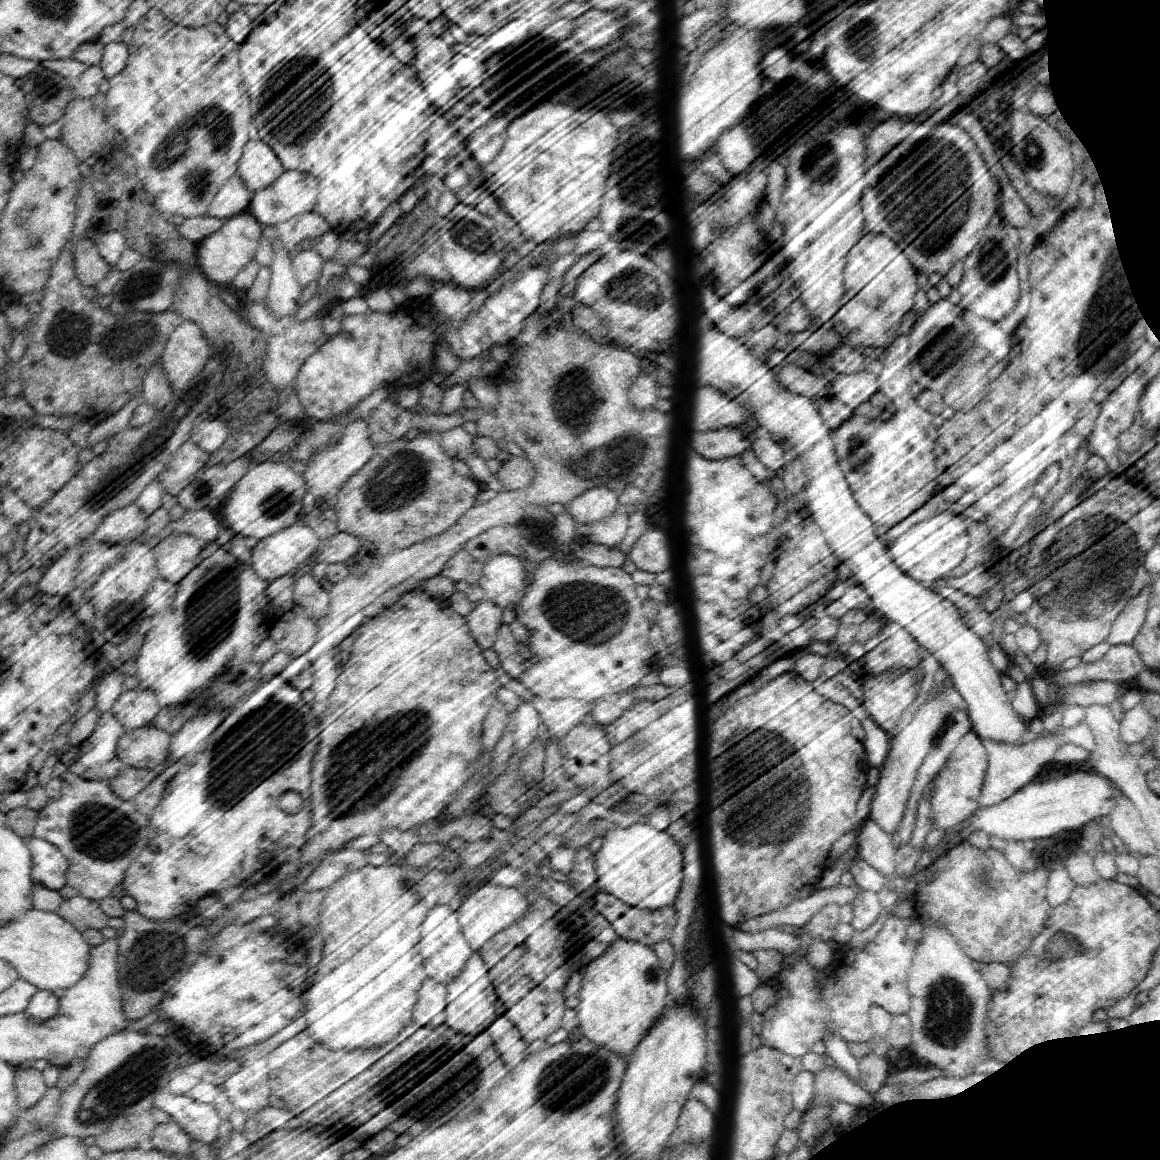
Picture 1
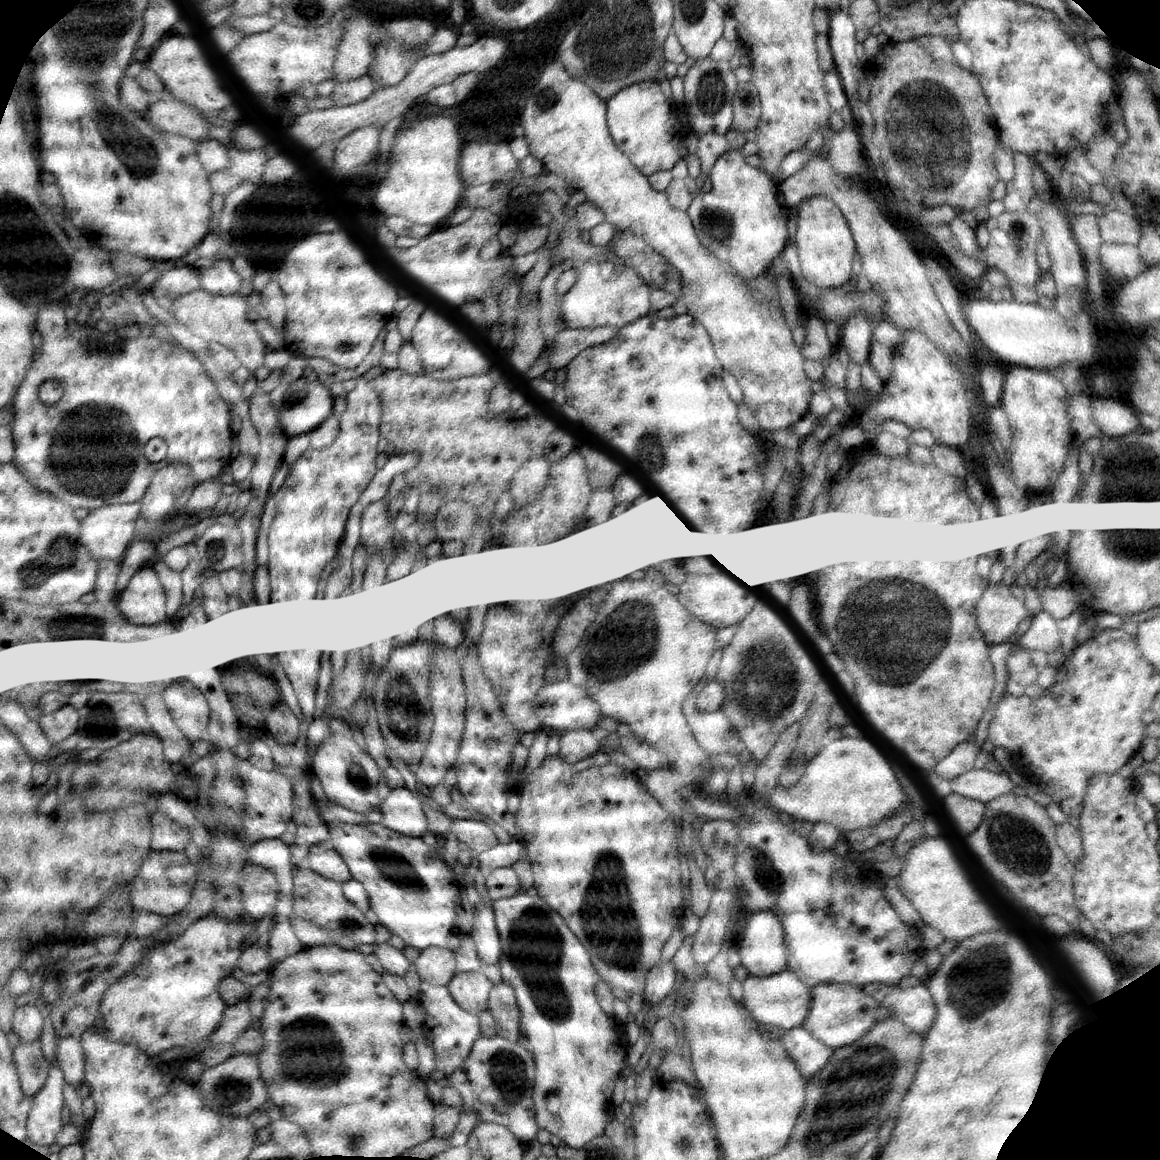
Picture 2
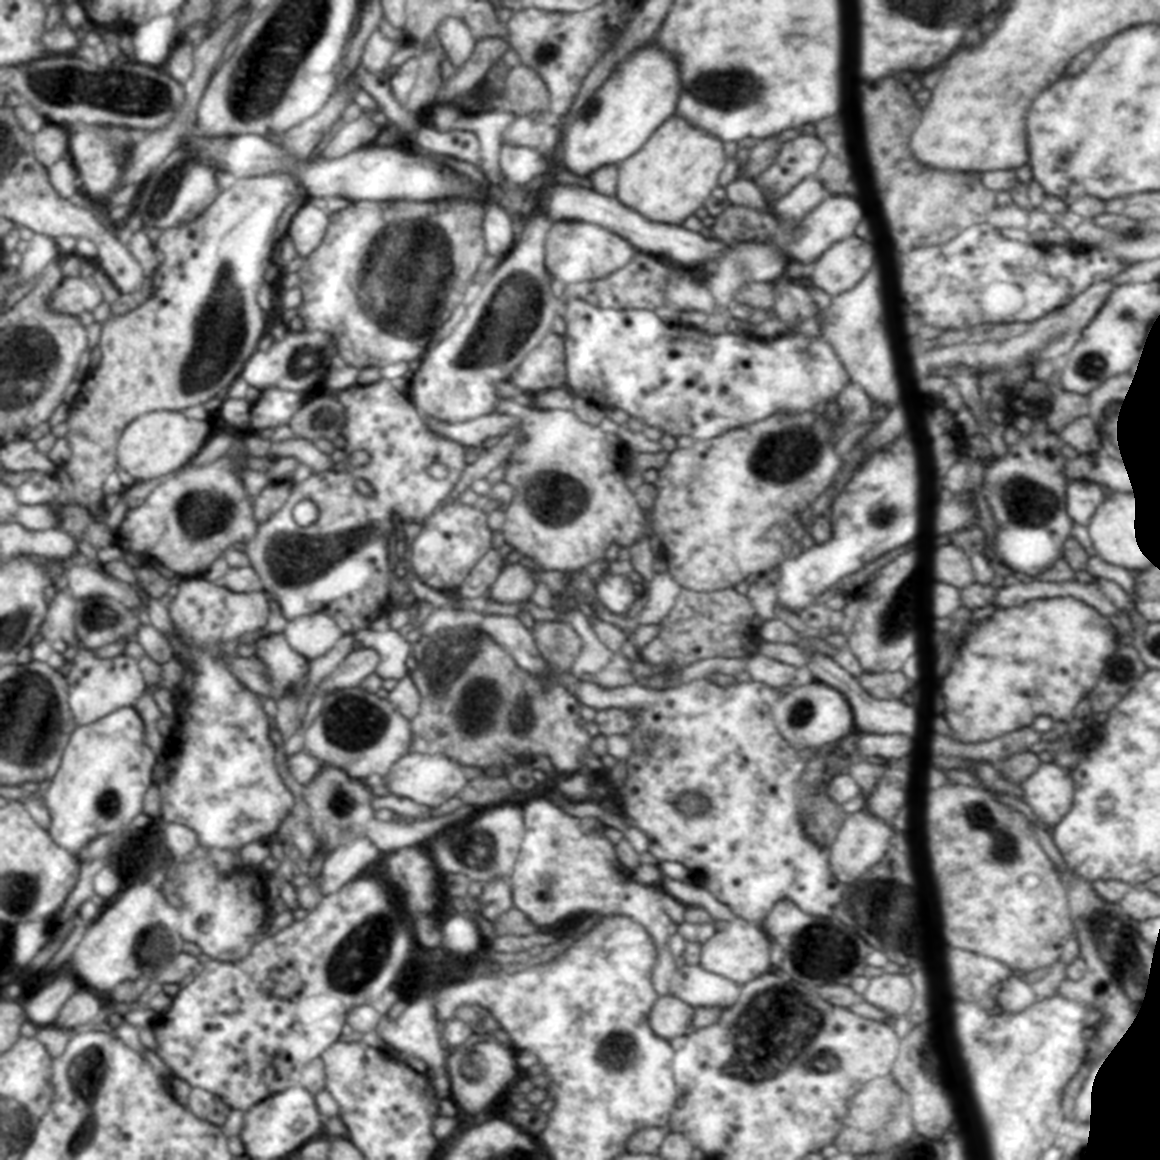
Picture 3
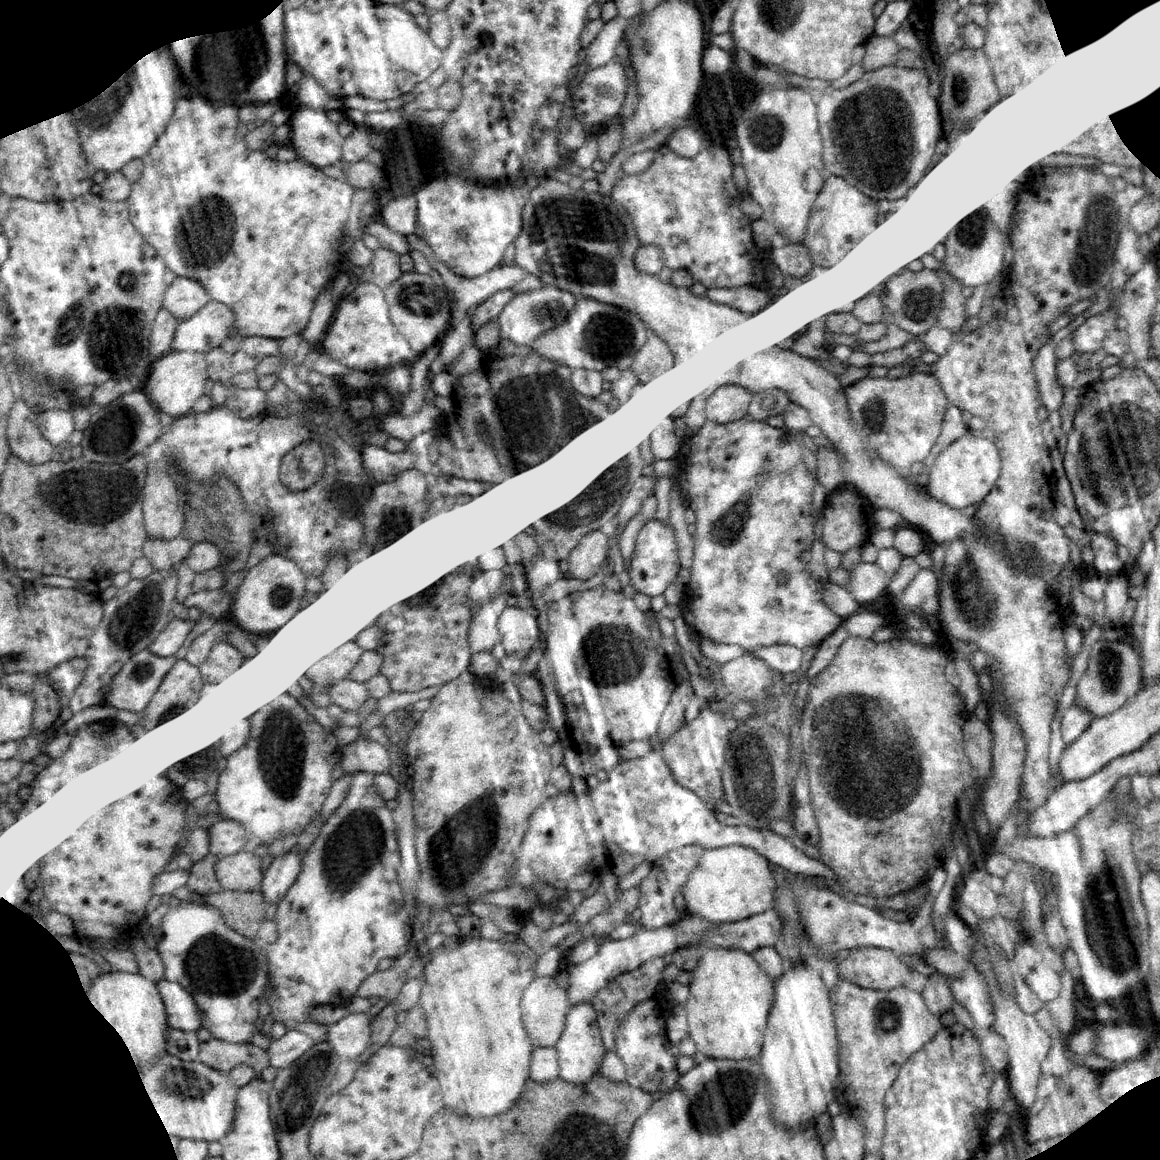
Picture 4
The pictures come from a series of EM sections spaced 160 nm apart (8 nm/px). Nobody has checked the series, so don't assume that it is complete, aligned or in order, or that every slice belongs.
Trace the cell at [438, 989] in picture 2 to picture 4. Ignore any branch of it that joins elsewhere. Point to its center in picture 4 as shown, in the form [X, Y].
[202, 879]

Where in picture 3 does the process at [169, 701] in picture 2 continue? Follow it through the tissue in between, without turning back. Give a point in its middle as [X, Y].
[860, 844]

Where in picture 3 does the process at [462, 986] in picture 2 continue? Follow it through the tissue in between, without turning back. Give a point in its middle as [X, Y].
[946, 565]

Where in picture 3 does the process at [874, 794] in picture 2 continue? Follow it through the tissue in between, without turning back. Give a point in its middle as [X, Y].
[578, 252]

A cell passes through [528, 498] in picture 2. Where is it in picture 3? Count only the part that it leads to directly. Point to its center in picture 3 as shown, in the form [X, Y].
[515, 582]

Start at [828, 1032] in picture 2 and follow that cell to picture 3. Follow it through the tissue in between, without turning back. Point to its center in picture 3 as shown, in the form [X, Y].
[836, 217]

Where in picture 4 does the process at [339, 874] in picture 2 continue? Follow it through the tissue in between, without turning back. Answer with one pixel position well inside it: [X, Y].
[222, 664]

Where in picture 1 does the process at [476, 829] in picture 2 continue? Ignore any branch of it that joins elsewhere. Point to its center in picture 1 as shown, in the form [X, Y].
[307, 594]

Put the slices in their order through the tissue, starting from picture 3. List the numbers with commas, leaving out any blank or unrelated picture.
3, 4, 1, 2

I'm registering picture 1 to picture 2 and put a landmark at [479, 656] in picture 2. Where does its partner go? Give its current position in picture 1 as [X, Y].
[487, 514]

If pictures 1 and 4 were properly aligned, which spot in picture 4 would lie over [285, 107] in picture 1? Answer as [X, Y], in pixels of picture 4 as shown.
[188, 240]

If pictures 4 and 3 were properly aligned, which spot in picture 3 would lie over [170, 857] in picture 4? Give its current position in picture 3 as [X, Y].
[989, 618]

